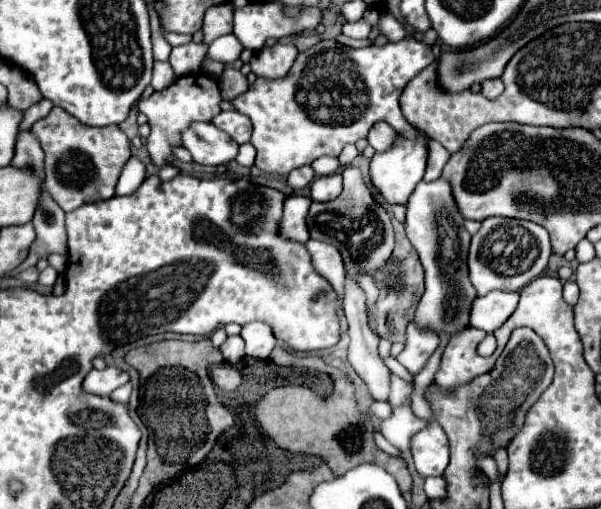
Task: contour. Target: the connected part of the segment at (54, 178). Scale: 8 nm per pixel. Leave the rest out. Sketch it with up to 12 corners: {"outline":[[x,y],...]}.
{"outline":[[62,108],[30,128],[64,212],[114,196],[132,156],[118,126]]}

